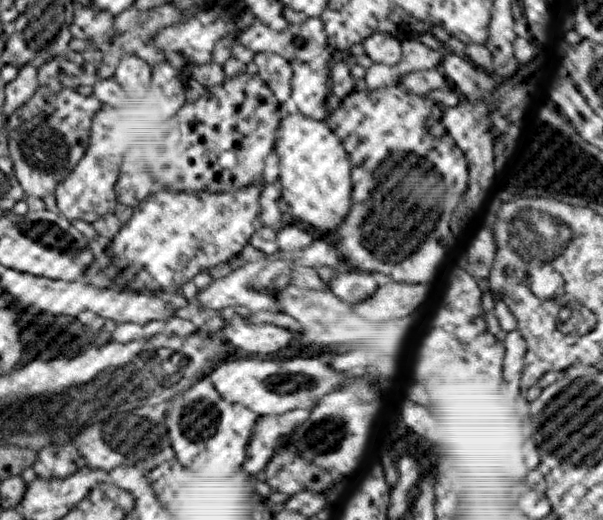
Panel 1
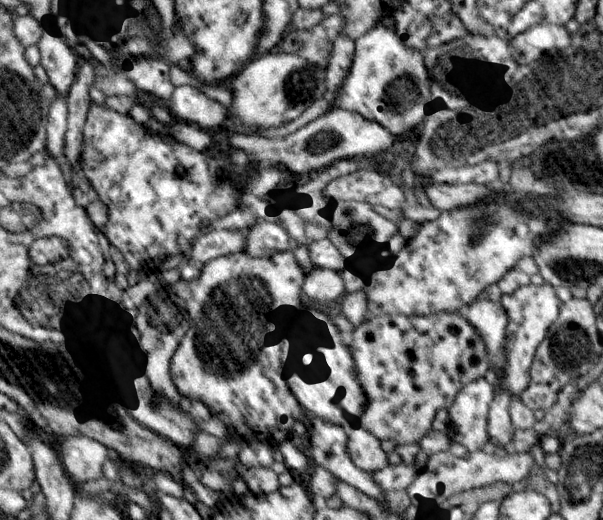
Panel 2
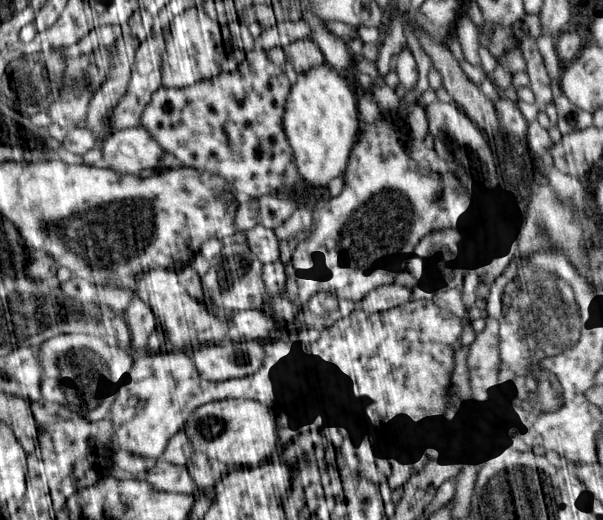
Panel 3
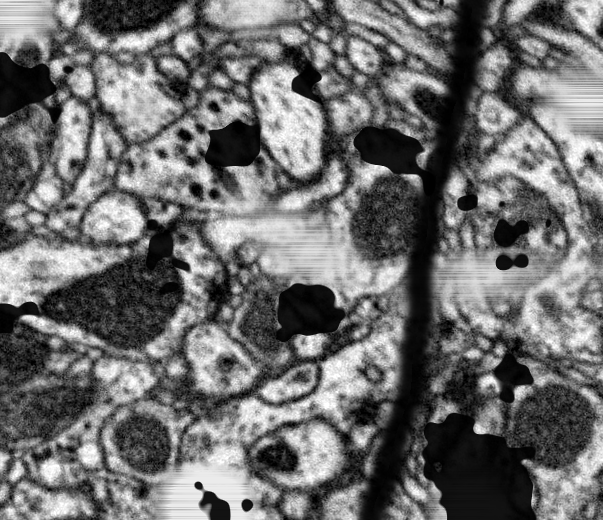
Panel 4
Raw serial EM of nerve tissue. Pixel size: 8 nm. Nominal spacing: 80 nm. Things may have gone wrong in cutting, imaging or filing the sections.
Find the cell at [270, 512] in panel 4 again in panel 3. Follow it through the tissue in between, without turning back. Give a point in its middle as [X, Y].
[164, 476]

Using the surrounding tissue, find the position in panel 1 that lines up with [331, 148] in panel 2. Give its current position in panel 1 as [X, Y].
[282, 376]

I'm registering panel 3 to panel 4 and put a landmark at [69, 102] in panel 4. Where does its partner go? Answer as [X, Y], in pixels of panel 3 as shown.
[119, 34]

